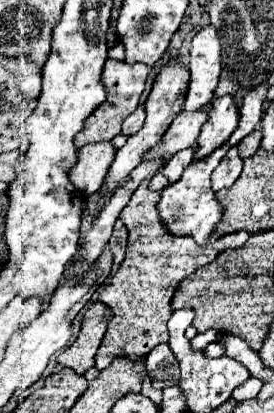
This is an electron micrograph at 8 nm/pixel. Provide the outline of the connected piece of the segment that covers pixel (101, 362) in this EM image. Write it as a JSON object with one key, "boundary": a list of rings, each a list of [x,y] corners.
{"boundary":[[[148,179],[142,180],[130,204],[120,214],[128,230],[128,250],[118,272],[110,278],[108,286],[104,286],[104,290],[100,292],[100,300],[112,310],[112,318],[96,354],[98,370],[108,368],[114,358],[142,360],[154,346],[168,342],[170,334],[166,324],[172,316],[170,300],[178,284],[194,270],[212,262],[222,250],[238,248],[250,238],[248,232],[234,232],[214,242],[208,242],[206,246],[200,246],[192,238],[186,238],[186,236],[174,238],[172,234],[166,234],[166,228],[162,226],[156,210],[160,192],[150,192],[148,184]]]}

